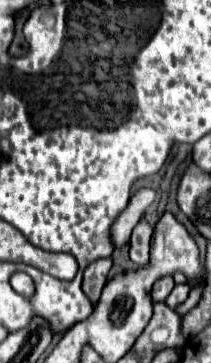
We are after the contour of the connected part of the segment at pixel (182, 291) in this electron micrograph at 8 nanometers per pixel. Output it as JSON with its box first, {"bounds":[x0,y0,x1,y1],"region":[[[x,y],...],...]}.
{"bounds":[167,284,189,308],"region":[[[177,284],[175,288],[173,288],[173,292],[167,296],[167,306],[169,308],[175,308],[177,304],[181,304],[181,302],[185,302],[187,300],[187,294],[189,294],[189,284]]]}

